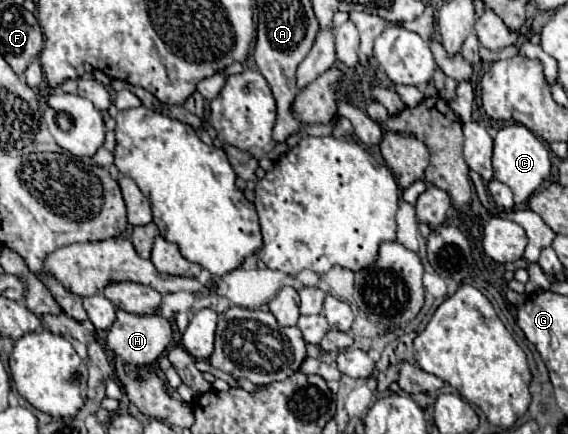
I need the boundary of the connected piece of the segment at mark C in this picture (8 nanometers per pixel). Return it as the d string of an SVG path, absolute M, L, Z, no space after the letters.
M506 125L494 137L494 155L492 155L494 179L508 185L514 193L514 203L522 205L536 193L542 181L550 175L550 157L544 143L524 125Z

